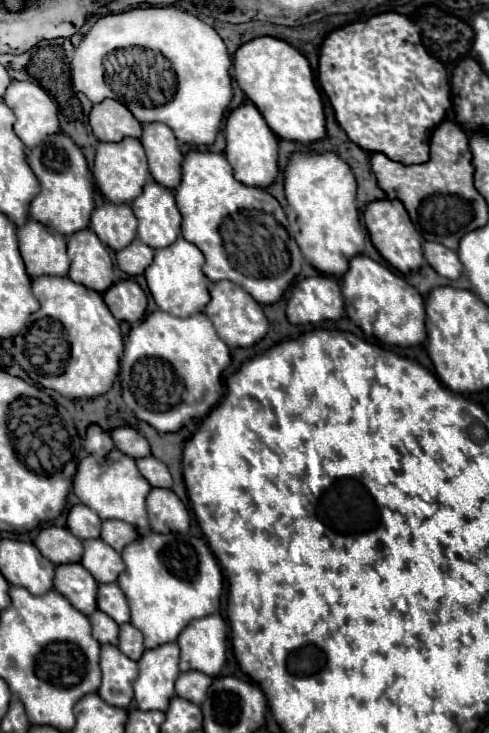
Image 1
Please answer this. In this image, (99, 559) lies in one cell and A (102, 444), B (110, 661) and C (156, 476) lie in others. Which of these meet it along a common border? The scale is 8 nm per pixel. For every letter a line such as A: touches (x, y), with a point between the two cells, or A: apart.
A: apart
B: apart
C: apart

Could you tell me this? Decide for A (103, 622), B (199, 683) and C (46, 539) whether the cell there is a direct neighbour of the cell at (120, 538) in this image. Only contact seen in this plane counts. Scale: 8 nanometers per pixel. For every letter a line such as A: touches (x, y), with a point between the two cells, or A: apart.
A: apart
B: apart
C: apart

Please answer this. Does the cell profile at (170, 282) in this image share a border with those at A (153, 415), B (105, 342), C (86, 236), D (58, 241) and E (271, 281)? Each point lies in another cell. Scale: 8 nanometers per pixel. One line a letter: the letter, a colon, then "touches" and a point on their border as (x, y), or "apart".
A: touches (178, 316)
B: apart
C: apart
D: apart
E: touches (200, 252)

